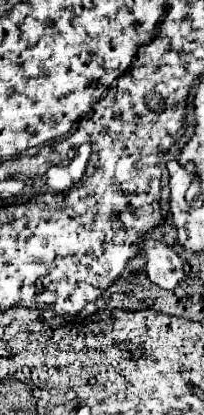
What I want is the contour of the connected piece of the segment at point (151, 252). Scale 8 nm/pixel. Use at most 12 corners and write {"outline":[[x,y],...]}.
{"outline":[[163,239],[143,243],[145,275],[163,289],[183,279],[183,261]]}

